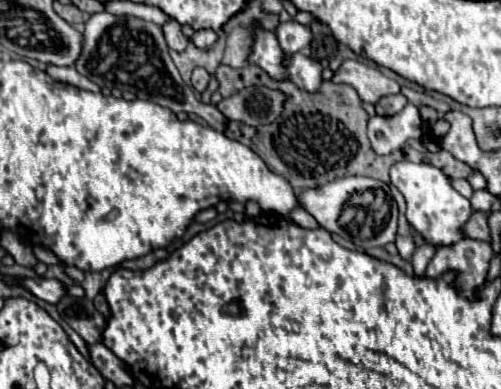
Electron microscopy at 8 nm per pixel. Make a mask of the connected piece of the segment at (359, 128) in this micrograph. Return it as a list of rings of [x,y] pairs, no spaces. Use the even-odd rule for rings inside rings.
[[[219,65],[215,75],[219,81],[219,93],[225,97],[237,93],[237,89],[251,87],[251,85],[273,87],[287,95],[283,113],[275,119],[275,123],[269,123],[265,127],[245,127],[243,123],[229,121],[225,127],[225,135],[229,139],[235,139],[251,147],[273,173],[283,175],[297,191],[319,187],[347,175],[365,175],[365,177],[381,179],[381,175],[389,175],[389,167],[397,161],[419,161],[419,163],[425,161],[443,169],[449,177],[469,177],[477,173],[473,171],[473,167],[461,163],[445,149],[439,149],[435,153],[429,151],[421,153],[405,145],[405,153],[401,149],[401,151],[393,151],[393,155],[377,155],[367,139],[369,115],[363,109],[359,95],[349,85],[323,81],[315,93],[309,93],[309,91],[301,91],[291,81],[271,81],[269,75],[255,65],[247,65],[241,69]]]

